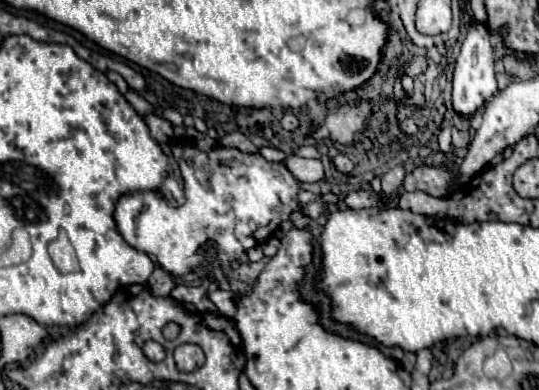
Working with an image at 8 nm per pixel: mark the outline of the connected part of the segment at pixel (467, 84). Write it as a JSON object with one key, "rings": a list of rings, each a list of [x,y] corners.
{"rings":[[[472,25],[466,33],[466,39],[462,43],[460,55],[456,59],[454,69],[454,89],[452,89],[452,105],[460,115],[474,115],[478,107],[484,105],[486,97],[494,95],[498,91],[496,79],[494,79],[494,49],[490,43],[490,31],[486,25]]]}

